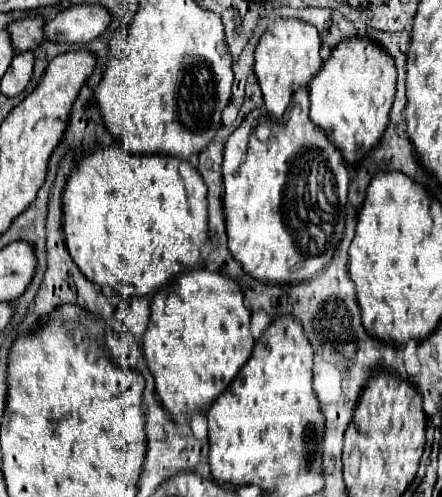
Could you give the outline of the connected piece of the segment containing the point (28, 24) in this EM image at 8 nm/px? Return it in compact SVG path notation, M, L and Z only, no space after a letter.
M25 18L25 20L11 22L5 30L11 38L11 46L15 54L37 48L43 42L41 28L43 28L43 18Z

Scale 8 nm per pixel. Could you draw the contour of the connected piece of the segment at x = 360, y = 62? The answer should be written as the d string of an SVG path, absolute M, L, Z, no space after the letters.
M365 36L345 38L329 58L321 64L309 82L311 120L327 132L329 140L341 150L345 162L359 162L381 138L389 122L389 110L395 96L395 64L393 58Z

